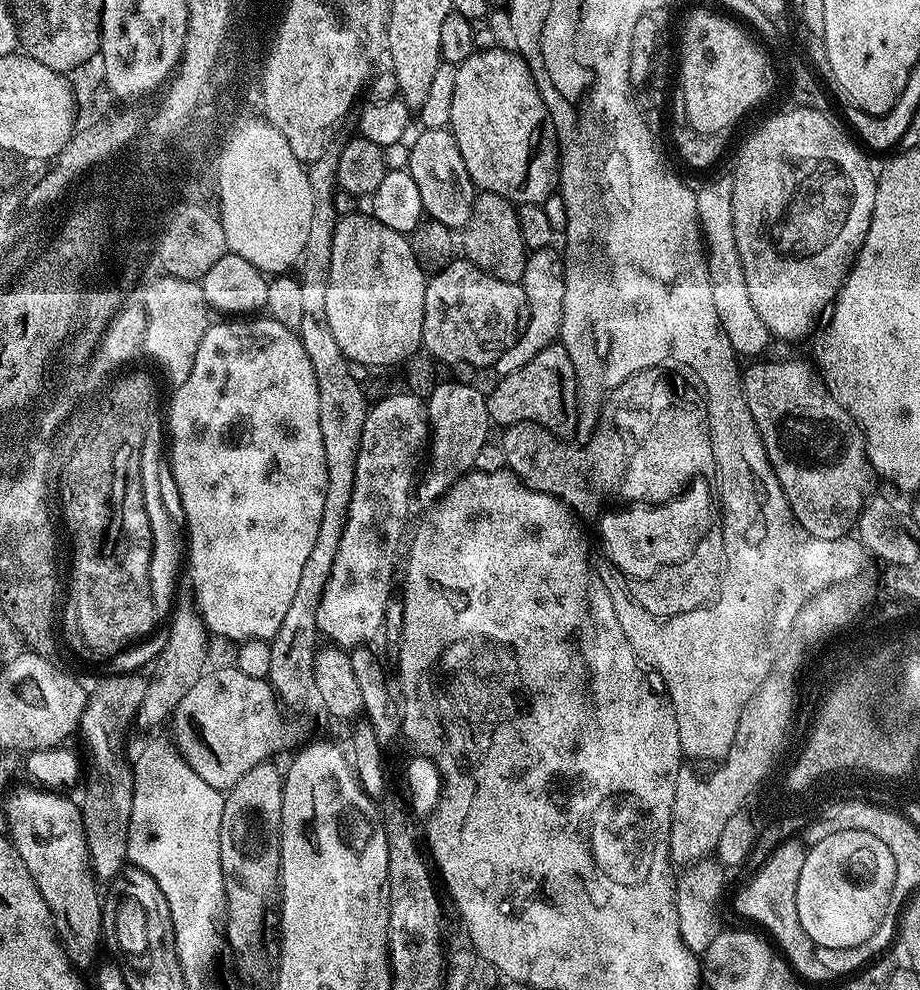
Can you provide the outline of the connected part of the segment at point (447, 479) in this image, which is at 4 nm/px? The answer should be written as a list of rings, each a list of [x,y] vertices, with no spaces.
[[[462,382],[437,383],[434,394],[426,403],[430,429],[430,471],[421,475],[416,496],[418,500],[431,505],[439,501],[462,475],[473,469],[475,455],[489,441],[488,430],[491,430],[492,423],[485,393]]]

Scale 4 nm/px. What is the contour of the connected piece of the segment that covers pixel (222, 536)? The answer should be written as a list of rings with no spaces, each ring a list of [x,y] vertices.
[[[224,318],[221,324],[209,323],[206,334],[202,336],[202,342],[194,356],[194,366],[190,366],[190,378],[186,382],[175,385],[176,393],[172,396],[172,405],[168,408],[167,435],[170,437],[170,463],[173,474],[175,490],[179,496],[178,508],[182,513],[183,523],[186,525],[186,564],[192,567],[192,584],[196,587],[195,605],[200,610],[200,616],[204,619],[209,633],[213,637],[225,636],[228,640],[243,642],[245,640],[271,641],[278,634],[278,626],[282,626],[282,618],[286,618],[286,610],[290,610],[290,601],[294,599],[298,587],[298,581],[302,574],[302,566],[306,566],[306,558],[310,558],[310,550],[314,550],[314,538],[318,538],[318,522],[322,522],[322,502],[326,502],[326,450],[322,450],[322,426],[318,426],[318,378],[314,378],[314,366],[302,346],[299,335],[285,324],[271,318],[264,320],[252,320],[256,318]]]

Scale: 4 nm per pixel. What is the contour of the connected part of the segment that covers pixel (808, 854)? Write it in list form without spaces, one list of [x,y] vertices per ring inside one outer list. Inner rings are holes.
[[[845,830],[823,839],[805,851],[802,874],[796,883],[802,930],[820,948],[863,945],[890,911],[895,881],[894,854],[874,834]]]

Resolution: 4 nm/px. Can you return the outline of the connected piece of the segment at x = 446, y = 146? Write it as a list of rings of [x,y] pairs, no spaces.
[[[451,127],[420,130],[416,141],[410,144],[407,170],[418,186],[427,219],[442,222],[442,226],[453,230],[468,225],[478,189],[466,170],[466,162],[462,162],[462,150],[458,150]]]

